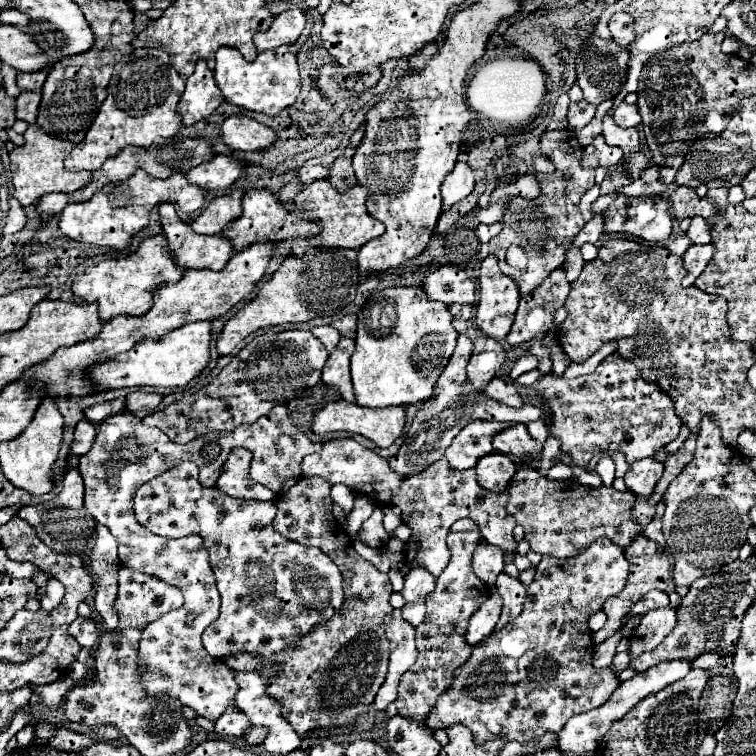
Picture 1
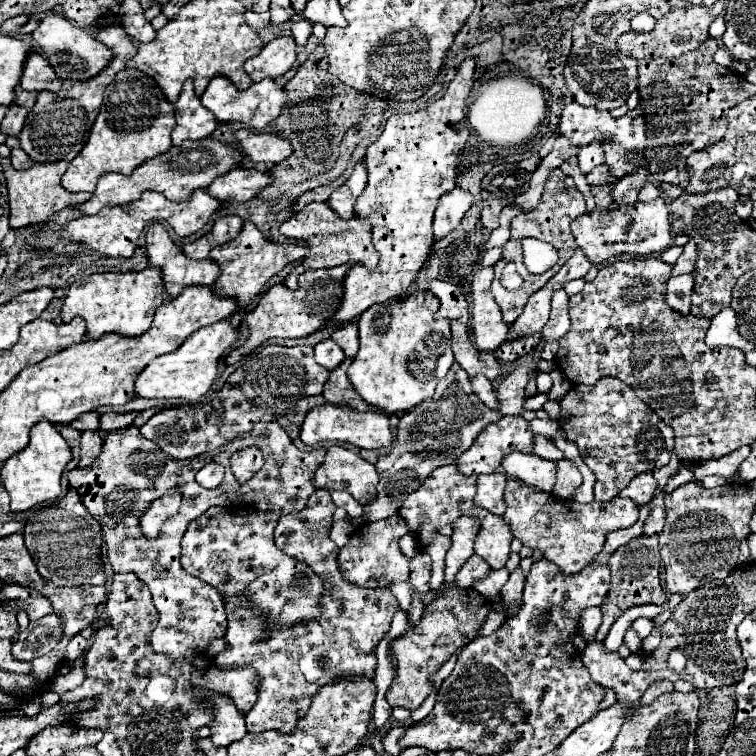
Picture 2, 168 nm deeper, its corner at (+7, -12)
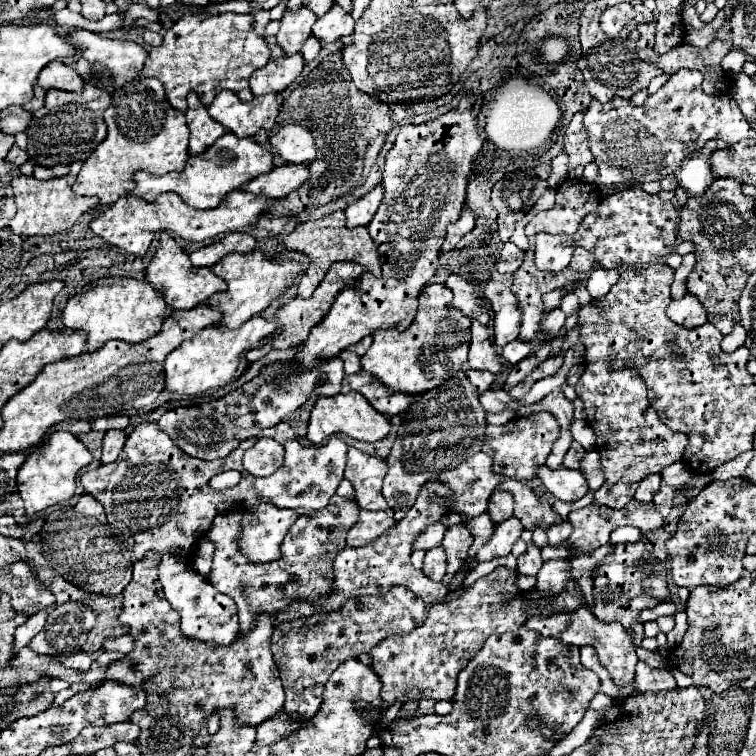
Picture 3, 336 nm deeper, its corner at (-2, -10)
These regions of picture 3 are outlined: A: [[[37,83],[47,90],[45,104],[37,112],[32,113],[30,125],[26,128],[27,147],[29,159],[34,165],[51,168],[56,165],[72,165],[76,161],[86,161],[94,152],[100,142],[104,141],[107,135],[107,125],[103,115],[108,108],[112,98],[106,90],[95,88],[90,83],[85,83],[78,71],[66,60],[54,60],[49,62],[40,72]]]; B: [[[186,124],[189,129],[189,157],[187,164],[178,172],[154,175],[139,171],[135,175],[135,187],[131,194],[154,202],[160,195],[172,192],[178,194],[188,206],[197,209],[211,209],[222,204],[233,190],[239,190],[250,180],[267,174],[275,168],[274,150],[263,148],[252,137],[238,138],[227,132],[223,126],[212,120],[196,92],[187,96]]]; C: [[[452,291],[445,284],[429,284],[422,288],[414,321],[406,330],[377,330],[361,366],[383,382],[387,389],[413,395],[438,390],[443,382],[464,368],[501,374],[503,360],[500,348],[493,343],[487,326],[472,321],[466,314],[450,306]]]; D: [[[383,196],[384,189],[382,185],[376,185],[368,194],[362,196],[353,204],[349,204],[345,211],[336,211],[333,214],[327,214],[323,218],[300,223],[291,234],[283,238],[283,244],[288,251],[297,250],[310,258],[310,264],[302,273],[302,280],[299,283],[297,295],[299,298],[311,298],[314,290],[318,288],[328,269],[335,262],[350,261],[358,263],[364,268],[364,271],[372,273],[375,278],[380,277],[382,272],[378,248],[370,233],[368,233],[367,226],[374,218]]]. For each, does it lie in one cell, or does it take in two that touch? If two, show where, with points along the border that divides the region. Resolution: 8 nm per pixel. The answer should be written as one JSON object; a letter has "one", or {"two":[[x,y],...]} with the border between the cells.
{"A":{"two":[[85,83],[81,92],[65,91],[57,88],[47,90]]},"B":{"two":[[227,132],[218,137],[205,150],[195,155],[189,155]]},"C":{"two":[[473,321],[470,324],[470,341],[466,367]]},"D":{"two":[[345,211],[346,224],[349,227],[359,225],[366,227]]}}

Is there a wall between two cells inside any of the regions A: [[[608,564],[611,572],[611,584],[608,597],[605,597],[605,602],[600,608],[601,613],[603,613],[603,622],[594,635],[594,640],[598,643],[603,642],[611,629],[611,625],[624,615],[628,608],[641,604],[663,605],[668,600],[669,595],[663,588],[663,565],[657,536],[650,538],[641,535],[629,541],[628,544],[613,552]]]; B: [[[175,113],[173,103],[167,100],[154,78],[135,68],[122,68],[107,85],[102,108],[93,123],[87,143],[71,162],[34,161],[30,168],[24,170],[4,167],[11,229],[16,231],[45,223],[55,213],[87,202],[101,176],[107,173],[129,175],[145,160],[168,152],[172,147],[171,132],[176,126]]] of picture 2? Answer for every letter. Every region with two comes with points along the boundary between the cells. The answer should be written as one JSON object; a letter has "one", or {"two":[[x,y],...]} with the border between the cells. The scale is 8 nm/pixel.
{"A":"one","B":{"two":[[68,163],[60,178],[60,183],[70,191],[83,190],[91,193]]}}

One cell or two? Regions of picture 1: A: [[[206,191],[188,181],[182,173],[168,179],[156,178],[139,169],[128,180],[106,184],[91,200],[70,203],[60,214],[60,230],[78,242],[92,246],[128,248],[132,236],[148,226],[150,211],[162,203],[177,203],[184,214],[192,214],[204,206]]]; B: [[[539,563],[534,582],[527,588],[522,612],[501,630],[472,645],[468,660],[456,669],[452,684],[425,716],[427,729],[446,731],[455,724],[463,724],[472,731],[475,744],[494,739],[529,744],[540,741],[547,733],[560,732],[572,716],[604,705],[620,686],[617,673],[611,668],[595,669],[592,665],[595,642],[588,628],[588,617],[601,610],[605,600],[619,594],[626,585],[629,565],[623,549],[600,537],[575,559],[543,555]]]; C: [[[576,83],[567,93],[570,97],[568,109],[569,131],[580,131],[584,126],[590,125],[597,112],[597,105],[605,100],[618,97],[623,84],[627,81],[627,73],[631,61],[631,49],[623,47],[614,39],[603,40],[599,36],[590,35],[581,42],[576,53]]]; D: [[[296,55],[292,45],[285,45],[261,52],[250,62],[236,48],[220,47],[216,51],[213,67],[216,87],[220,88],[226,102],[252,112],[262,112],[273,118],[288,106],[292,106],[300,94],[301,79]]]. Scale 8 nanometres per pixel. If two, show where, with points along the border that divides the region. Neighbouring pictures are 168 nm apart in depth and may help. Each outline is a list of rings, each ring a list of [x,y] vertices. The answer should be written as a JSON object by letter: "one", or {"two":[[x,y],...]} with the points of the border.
{"A":"one","B":"one","C":{"two":[[574,83],[581,90],[582,96],[590,103],[596,105]]},"D":"one"}

